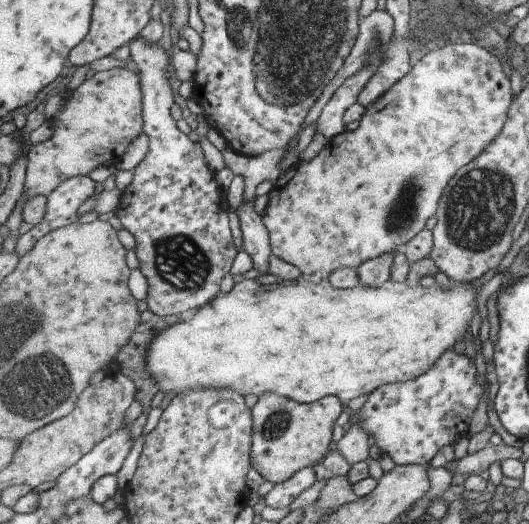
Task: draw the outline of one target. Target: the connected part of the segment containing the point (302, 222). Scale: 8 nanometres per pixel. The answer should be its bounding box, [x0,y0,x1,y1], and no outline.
[263,43,513,283]

